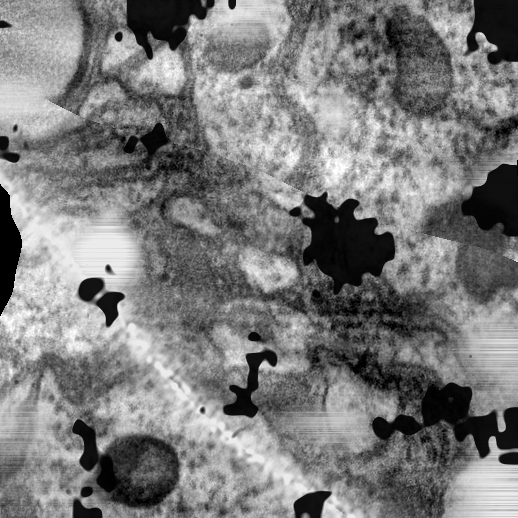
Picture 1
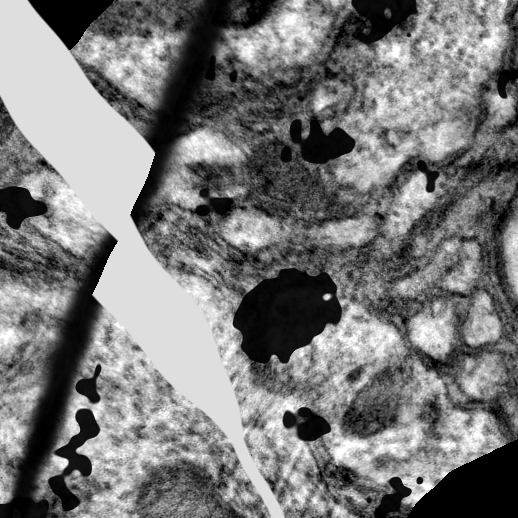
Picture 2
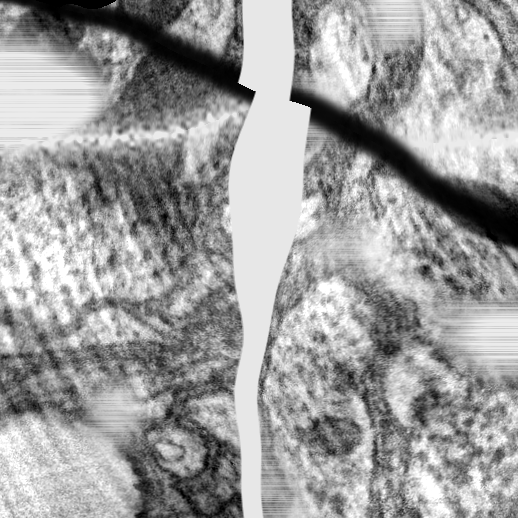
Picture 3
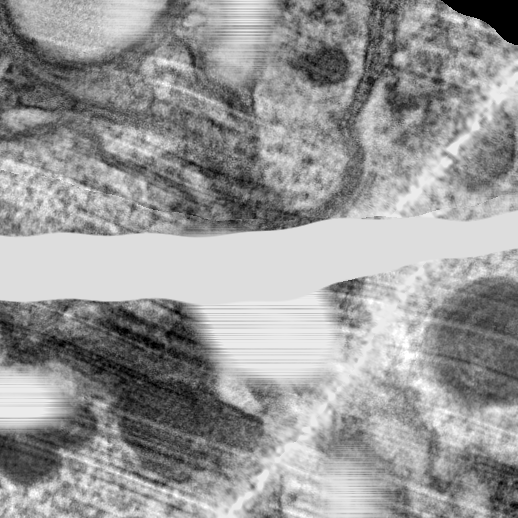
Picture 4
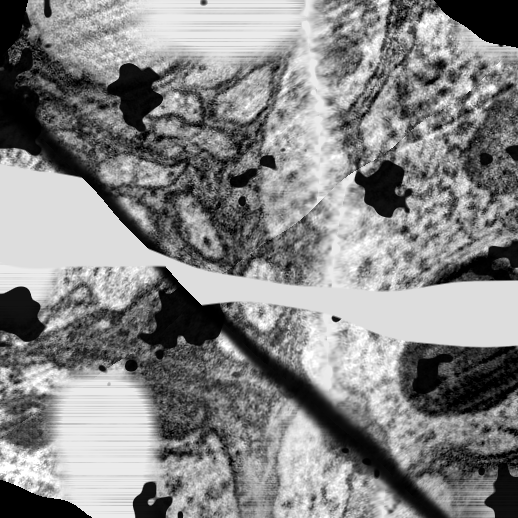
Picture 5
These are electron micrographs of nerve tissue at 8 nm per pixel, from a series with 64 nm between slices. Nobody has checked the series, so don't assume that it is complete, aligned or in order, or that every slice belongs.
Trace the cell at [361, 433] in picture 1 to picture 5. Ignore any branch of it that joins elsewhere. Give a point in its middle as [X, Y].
[311, 499]

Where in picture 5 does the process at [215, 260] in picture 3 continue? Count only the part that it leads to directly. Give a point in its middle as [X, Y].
[196, 228]

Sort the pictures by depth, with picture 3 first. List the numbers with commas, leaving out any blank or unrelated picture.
3, 4, 5, 2, 1

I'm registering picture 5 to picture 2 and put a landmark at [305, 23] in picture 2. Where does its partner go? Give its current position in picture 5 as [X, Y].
[36, 373]

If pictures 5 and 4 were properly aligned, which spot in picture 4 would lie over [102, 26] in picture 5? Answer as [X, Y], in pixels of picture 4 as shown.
[87, 3]

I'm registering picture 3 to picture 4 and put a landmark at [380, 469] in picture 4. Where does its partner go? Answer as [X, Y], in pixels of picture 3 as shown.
[394, 110]

